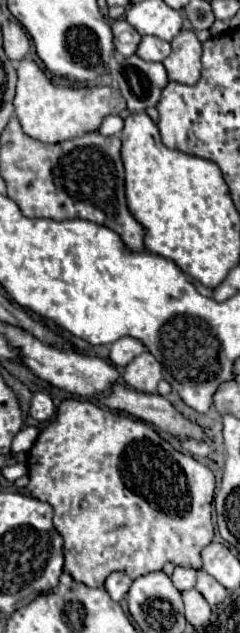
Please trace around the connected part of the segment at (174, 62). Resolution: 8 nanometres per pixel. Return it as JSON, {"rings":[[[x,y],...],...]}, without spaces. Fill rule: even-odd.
{"rings":[[[182,30],[172,40],[172,54],[162,64],[170,80],[182,84],[196,84],[202,70],[200,56],[202,56],[202,42],[196,38],[196,32]]]}

